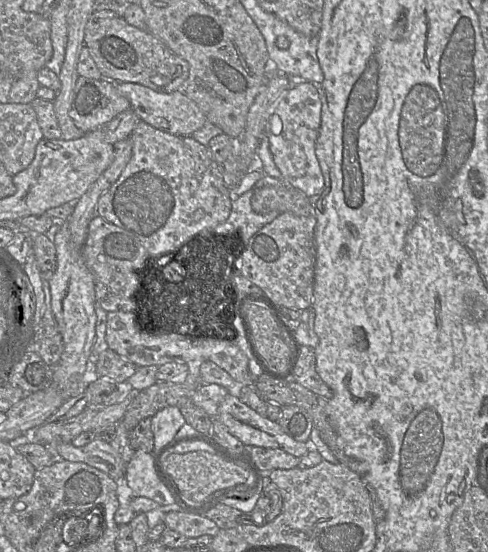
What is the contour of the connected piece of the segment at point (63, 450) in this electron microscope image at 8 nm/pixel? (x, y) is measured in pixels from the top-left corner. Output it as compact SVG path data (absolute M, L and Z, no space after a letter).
M96 438L82 447L76 447L72 443L61 443L48 447L53 450L56 459L83 462L106 473L117 482L119 506L129 505L134 496L125 480L127 465L110 443Z

